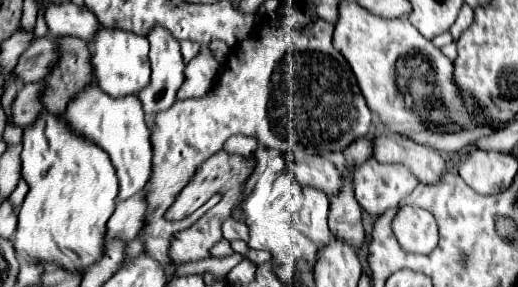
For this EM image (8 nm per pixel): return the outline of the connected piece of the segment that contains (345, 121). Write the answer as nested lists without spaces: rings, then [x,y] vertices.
[[[283,19],[275,23],[265,23],[261,29],[257,29],[249,39],[241,41],[231,55],[227,57],[227,65],[209,93],[197,99],[185,99],[177,101],[171,109],[157,113],[155,123],[151,127],[151,145],[153,145],[153,177],[149,179],[147,187],[147,211],[143,217],[143,227],[139,231],[139,239],[143,241],[143,251],[149,253],[149,257],[157,257],[161,263],[171,263],[169,257],[169,245],[175,233],[181,229],[189,229],[189,225],[197,223],[213,205],[219,203],[219,197],[211,197],[197,213],[185,217],[183,221],[167,221],[163,217],[165,209],[175,201],[175,195],[183,189],[183,185],[189,181],[189,177],[195,173],[195,169],[209,159],[213,153],[223,149],[223,143],[231,135],[249,135],[259,141],[259,145],[267,147],[269,151],[281,151],[283,153],[283,123],[285,123],[285,135],[289,127],[289,151],[291,153],[339,153],[349,143],[357,141],[359,137],[365,137],[371,131],[373,117],[371,111],[357,87],[355,75],[345,61],[345,57],[333,49],[331,45],[331,33],[333,23],[327,23],[323,19],[317,19],[303,27],[301,31],[291,29],[285,25]]]

